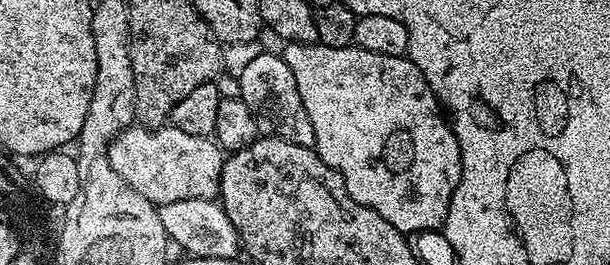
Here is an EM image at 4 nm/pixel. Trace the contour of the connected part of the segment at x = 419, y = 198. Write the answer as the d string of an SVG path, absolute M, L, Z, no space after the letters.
M287 43L281 54L284 63L293 71L293 79L297 79L297 91L301 91L301 103L305 103L305 111L309 115L309 123L313 123L313 135L315 144L313 146L319 158L333 167L341 175L341 179L347 188L347 194L357 203L377 211L381 219L393 223L405 235L422 233L425 229L439 229L443 220L447 217L449 203L451 202L451 191L455 182L461 179L461 151L455 138L455 132L451 130L448 118L435 98L435 93L425 83L425 75L406 56L394 57L393 55L377 55L373 51L357 49L351 45L345 47L325 47L318 43L313 45L292 45Z

